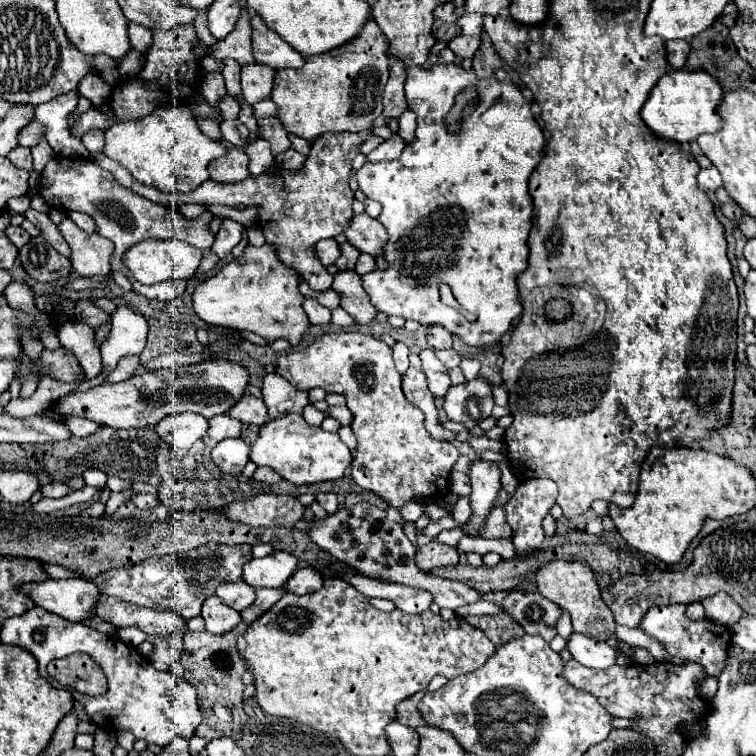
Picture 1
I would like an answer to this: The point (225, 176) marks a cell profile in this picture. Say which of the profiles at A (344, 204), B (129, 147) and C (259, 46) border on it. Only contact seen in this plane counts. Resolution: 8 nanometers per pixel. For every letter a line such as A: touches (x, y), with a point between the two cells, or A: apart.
A: touches (229, 182)
B: touches (214, 160)
C: apart

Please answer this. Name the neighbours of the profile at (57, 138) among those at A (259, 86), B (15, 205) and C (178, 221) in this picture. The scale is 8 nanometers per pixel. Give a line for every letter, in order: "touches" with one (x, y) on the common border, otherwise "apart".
A: apart
B: apart
C: touches (72, 157)

